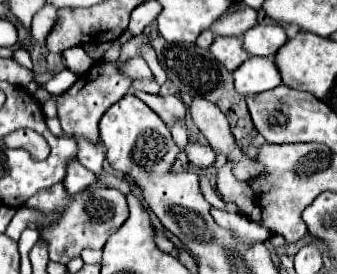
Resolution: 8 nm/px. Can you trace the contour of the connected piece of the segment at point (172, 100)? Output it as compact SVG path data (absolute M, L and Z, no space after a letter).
M135 92L137 98L141 98L169 128L177 120L185 120L185 106L177 96L151 96L147 92Z

